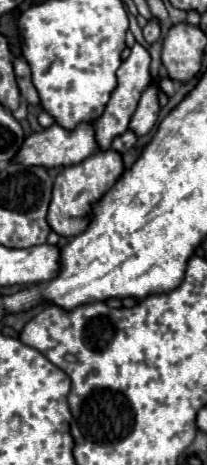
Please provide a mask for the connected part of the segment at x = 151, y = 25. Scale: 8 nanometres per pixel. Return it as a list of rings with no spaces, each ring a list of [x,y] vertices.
[[[156,17],[150,19],[142,31],[144,31],[144,39],[148,43],[152,44],[154,41],[158,41],[160,39],[160,21]]]

